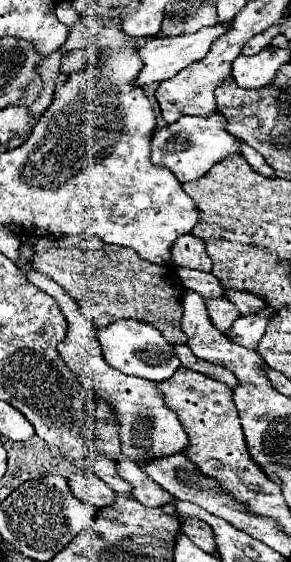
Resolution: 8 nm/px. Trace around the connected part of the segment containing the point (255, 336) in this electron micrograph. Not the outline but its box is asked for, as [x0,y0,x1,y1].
[225,307,273,349]

